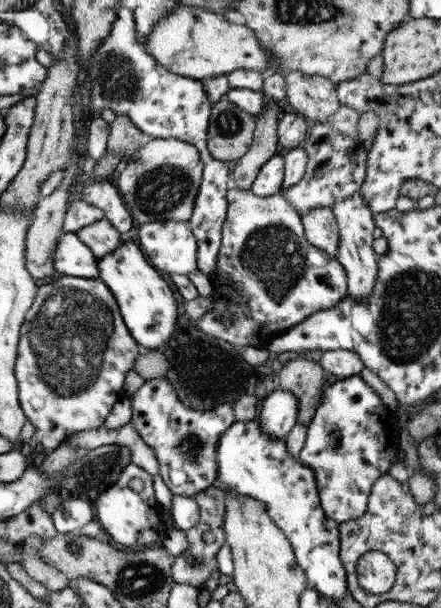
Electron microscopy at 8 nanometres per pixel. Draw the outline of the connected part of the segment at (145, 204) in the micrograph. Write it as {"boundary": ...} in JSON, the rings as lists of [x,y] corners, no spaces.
{"boundary":[[[157,138],[143,145],[117,178],[117,188],[137,224],[155,221],[189,221],[202,180],[199,152],[175,138]]]}

